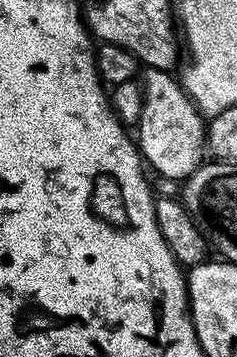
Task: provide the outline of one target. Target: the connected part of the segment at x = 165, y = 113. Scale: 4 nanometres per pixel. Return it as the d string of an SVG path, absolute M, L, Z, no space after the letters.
M146 68L143 73L143 115L135 126L135 140L137 148L141 150L144 164L153 169L161 177L169 181L184 182L206 160L207 157L207 121L197 104L190 99L176 76L167 69Z

